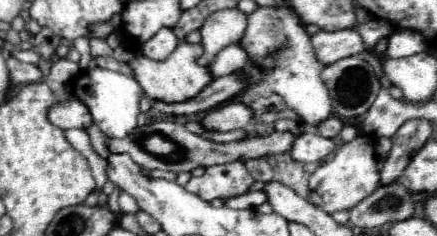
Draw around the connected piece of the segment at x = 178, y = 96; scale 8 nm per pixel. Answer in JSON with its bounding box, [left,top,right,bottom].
[129,42,213,102]

